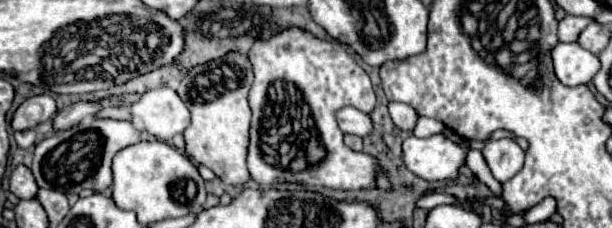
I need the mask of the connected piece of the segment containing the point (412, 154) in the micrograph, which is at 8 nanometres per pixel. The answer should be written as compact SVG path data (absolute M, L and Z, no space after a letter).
M443 134L417 138L409 136L403 142L405 166L419 178L429 182L455 180L459 168L465 166L467 152Z

